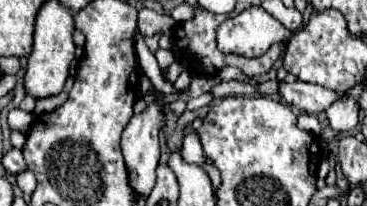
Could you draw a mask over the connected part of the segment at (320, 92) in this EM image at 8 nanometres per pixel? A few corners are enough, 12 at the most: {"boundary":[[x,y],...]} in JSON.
{"boundary":[[283,82],[279,96],[287,104],[319,114],[341,94],[309,82]]}

